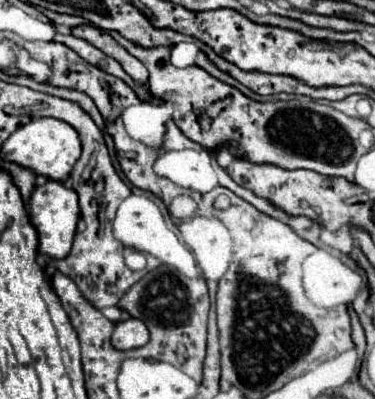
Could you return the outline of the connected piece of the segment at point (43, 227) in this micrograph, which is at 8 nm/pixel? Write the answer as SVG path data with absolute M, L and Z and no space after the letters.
M47 179L31 195L29 217L31 217L31 223L35 225L35 229L39 233L39 251L49 255L49 257L55 257L55 259L67 257L69 251L71 251L73 237L75 237L75 227L77 227L77 221L79 221L77 193L69 187L65 187L61 181Z

